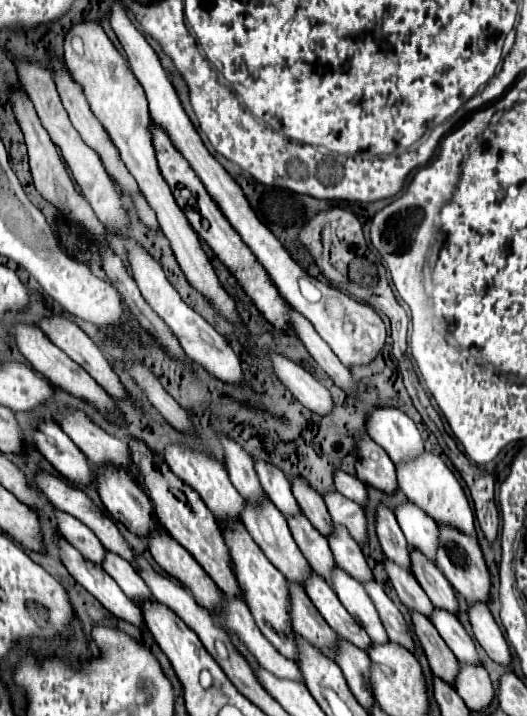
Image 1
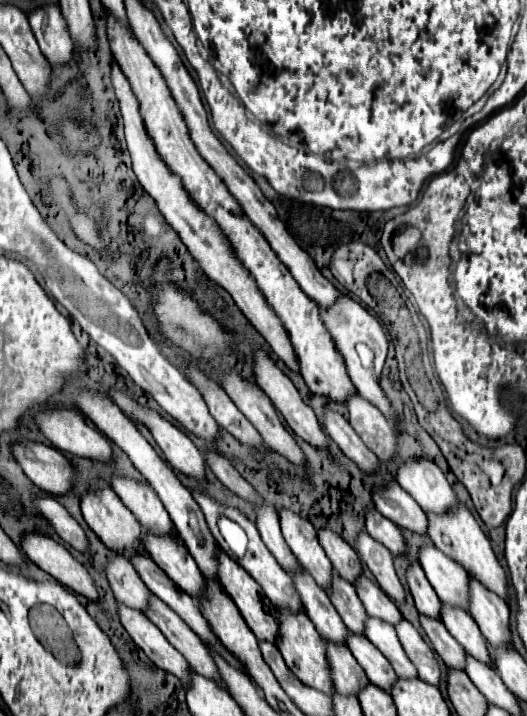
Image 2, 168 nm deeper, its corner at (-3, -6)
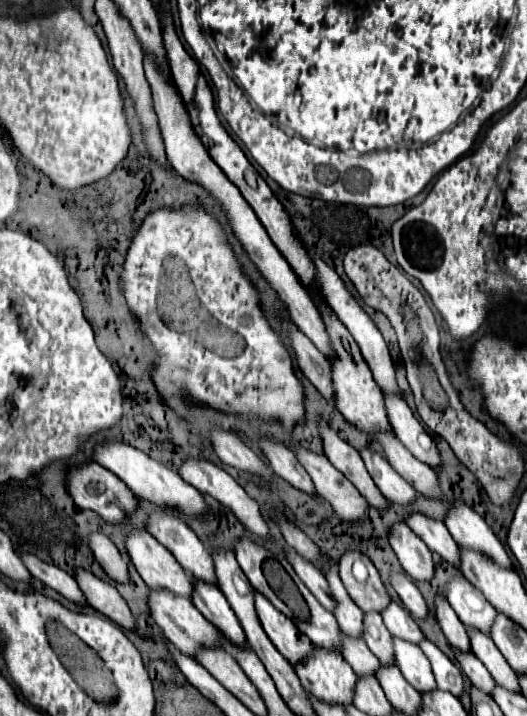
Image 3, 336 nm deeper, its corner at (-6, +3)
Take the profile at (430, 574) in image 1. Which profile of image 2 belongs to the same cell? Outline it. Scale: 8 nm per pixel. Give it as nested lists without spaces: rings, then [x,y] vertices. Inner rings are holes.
[[[442,606],[442,622],[444,622],[446,630],[456,638],[456,642],[466,650],[468,656],[494,668],[494,662],[488,654],[484,636],[480,634],[478,624],[472,620],[472,616],[468,612],[464,612],[460,608]]]

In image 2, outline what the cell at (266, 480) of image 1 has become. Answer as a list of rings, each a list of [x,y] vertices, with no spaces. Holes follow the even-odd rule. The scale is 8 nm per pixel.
[[[280,510],[278,514],[280,514],[282,534],[290,550],[302,562],[304,570],[312,572],[316,584],[320,584],[320,588],[324,588],[324,592],[328,594],[332,586],[332,564],[318,542],[316,528],[302,516],[294,514],[292,510]]]

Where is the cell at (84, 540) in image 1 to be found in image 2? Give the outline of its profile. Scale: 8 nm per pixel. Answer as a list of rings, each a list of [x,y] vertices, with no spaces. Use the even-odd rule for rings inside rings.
[[[116,554],[114,560],[110,560],[110,564],[106,568],[106,578],[108,578],[110,588],[118,602],[138,608],[140,612],[144,612],[144,608],[148,608],[148,596],[152,596],[152,592],[148,590],[146,584],[142,584],[140,576],[136,576],[136,572],[128,560],[124,560],[122,556]]]

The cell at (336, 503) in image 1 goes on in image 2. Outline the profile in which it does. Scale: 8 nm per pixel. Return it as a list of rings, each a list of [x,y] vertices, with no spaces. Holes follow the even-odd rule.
[[[362,532],[358,536],[358,552],[360,552],[362,562],[374,574],[376,582],[380,584],[380,588],[392,600],[404,602],[406,590],[404,590],[402,582],[396,576],[396,570],[394,570],[394,564],[392,564],[392,554],[380,542],[376,542],[372,536],[368,536],[368,532]]]

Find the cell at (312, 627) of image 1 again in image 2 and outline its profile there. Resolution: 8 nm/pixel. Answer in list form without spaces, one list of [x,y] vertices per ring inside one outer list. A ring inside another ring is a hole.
[[[326,640],[326,648],[328,648],[328,658],[332,666],[330,670],[336,684],[336,692],[344,696],[358,696],[364,684],[368,684],[364,670],[360,668],[360,664],[356,662],[356,658],[350,654],[348,648],[336,646],[328,640]]]

